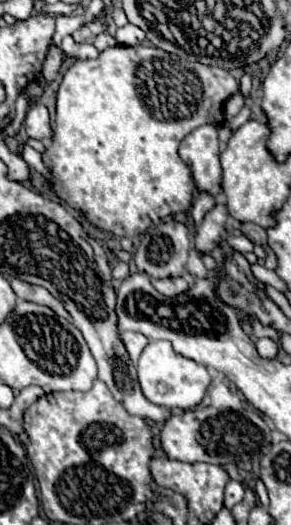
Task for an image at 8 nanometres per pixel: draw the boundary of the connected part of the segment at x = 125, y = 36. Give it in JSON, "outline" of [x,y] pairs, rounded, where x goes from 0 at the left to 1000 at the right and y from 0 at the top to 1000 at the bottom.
{"outline":[[[433,48],[433,51],[412,51],[399,59],[399,78],[405,86],[481,86],[488,78],[502,78],[502,63],[467,51],[467,48]]]}

